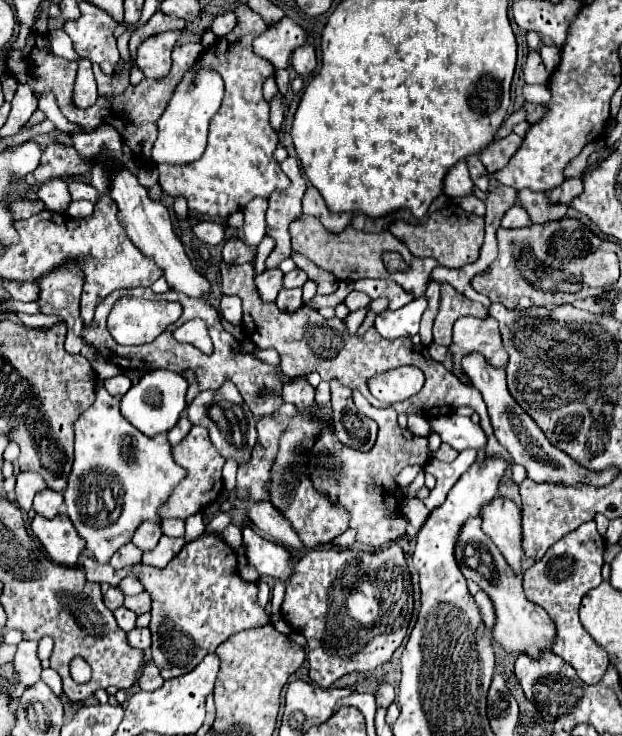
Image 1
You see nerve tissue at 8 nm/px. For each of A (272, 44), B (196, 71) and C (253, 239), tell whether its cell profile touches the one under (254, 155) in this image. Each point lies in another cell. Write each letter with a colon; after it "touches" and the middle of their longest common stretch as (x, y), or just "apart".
A: touches (258, 53)
B: touches (209, 122)
C: touches (252, 199)

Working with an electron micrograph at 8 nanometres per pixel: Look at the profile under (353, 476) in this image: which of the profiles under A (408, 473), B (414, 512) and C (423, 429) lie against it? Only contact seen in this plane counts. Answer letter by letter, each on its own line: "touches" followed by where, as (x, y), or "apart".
A: touches (397, 476)
B: touches (404, 513)
C: touches (417, 435)

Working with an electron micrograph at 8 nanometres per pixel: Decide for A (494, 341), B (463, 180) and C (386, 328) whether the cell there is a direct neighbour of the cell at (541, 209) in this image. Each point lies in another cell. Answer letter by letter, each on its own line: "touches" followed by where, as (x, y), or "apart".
A: apart
B: apart
C: apart

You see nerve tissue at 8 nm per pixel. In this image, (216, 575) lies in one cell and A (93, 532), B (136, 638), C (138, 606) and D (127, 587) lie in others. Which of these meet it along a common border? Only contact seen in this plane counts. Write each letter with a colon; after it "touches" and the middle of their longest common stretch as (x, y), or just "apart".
A: touches (97, 560)
B: touches (151, 636)
C: touches (150, 598)
D: touches (136, 578)

